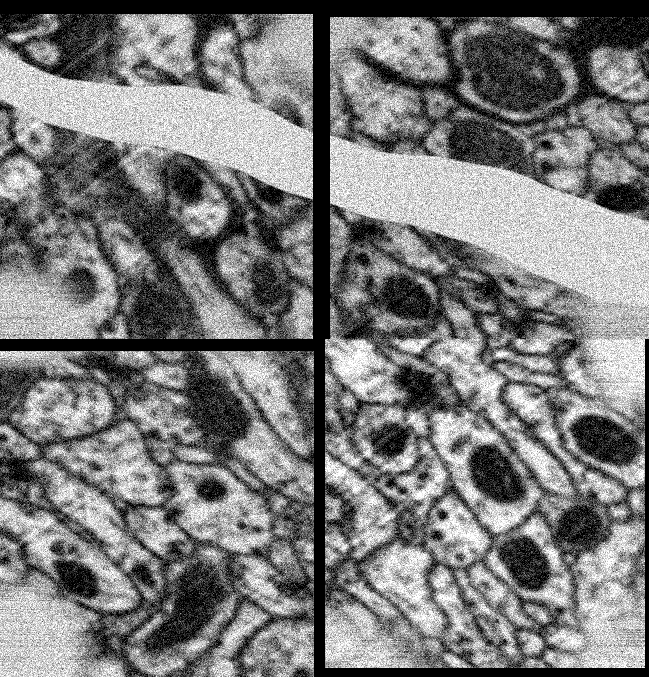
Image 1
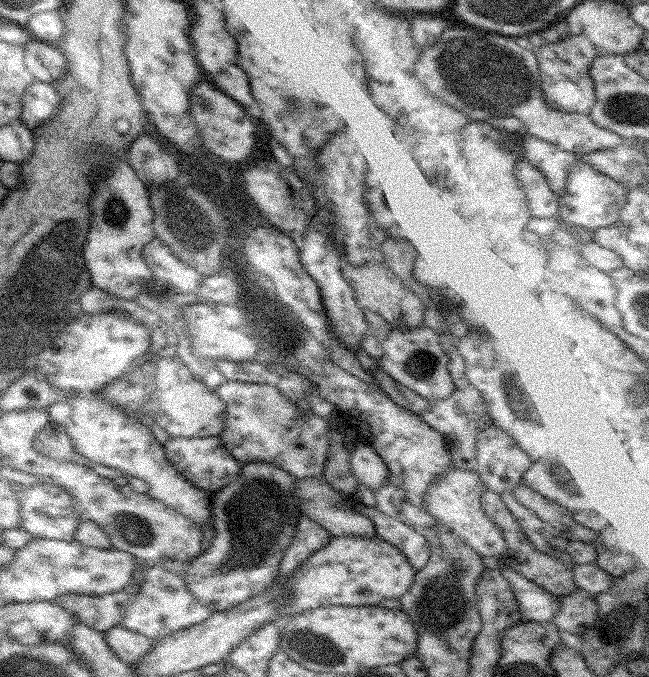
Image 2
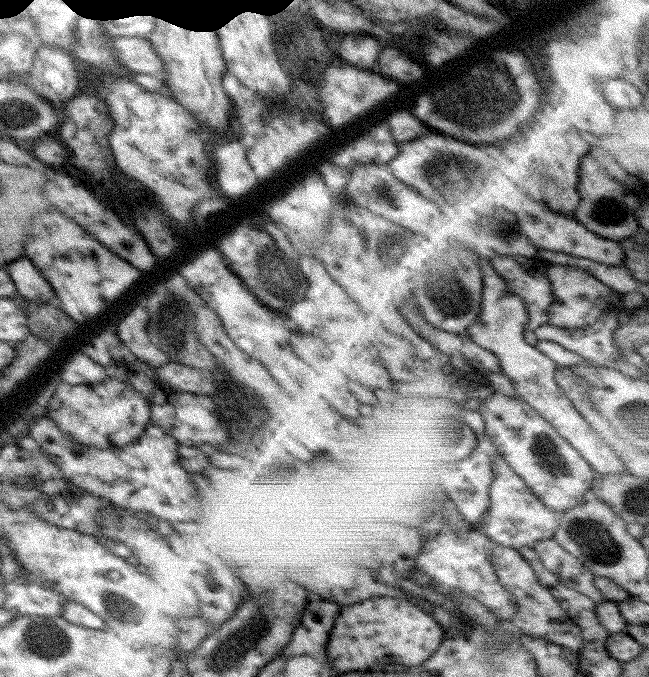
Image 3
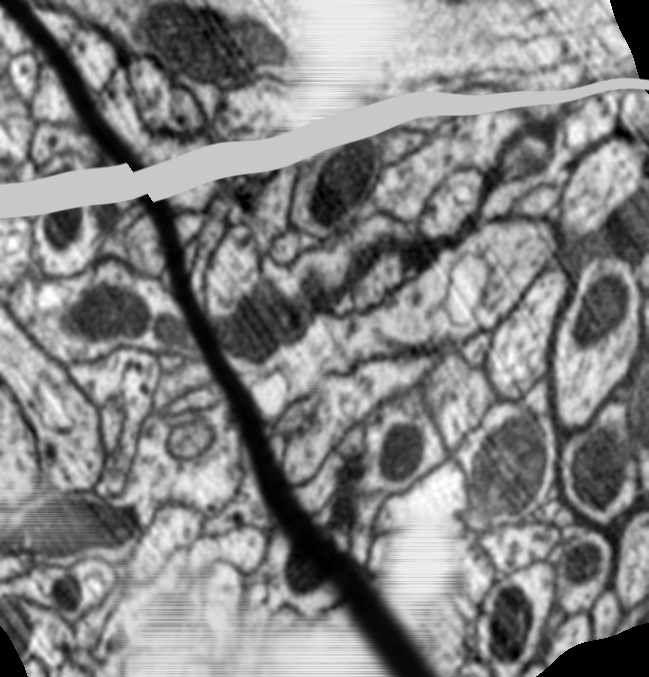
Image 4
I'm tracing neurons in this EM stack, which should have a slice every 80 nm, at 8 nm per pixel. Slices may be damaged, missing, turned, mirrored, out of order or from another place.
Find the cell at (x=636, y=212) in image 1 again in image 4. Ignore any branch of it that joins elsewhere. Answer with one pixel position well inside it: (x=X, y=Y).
(x=510, y=627)

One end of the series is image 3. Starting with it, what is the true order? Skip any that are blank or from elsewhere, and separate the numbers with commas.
3, 1, 2, 4

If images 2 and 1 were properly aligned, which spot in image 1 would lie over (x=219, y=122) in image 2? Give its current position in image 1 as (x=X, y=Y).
(x=200, y=200)

